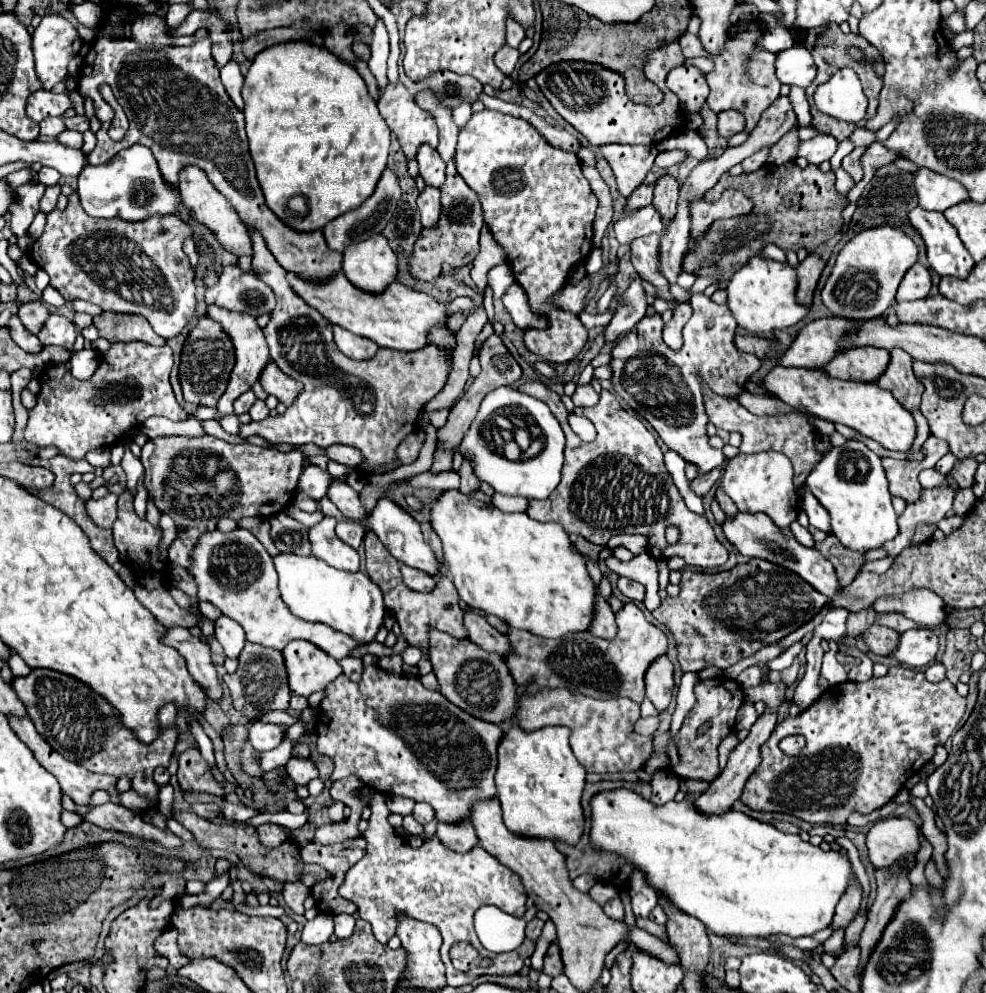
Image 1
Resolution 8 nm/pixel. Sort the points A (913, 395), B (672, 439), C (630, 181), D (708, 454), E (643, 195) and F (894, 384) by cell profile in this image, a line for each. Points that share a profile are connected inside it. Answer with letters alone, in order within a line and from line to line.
A F
B D
C
E

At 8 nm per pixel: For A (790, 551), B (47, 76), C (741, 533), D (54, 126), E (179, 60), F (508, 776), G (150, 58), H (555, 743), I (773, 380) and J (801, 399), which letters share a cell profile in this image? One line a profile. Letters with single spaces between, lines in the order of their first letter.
A C
B
D
E G
F H
I J

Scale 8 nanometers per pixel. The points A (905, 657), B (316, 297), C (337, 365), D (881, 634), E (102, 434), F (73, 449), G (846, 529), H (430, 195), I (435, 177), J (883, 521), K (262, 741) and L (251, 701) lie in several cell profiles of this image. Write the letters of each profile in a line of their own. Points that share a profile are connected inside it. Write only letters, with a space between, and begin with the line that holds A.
A
B
C
D
E F
G J
H
I
K
L

